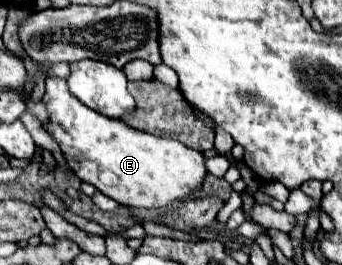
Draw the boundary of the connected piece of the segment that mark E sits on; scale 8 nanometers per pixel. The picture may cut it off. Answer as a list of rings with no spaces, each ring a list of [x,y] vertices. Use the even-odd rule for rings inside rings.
[[[58,77],[46,79],[44,103],[50,113],[50,123],[46,129],[54,137],[54,141],[60,145],[68,167],[74,171],[78,179],[94,185],[100,193],[114,199],[118,205],[146,209],[163,208],[170,205],[172,201],[188,197],[200,189],[202,179],[206,177],[206,165],[204,165],[206,159],[200,151],[190,149],[174,139],[164,139],[164,137],[156,137],[156,135],[132,129],[124,125],[120,119],[108,119],[88,109],[84,103],[80,103],[76,97],[70,95],[66,79],[58,79]]]

